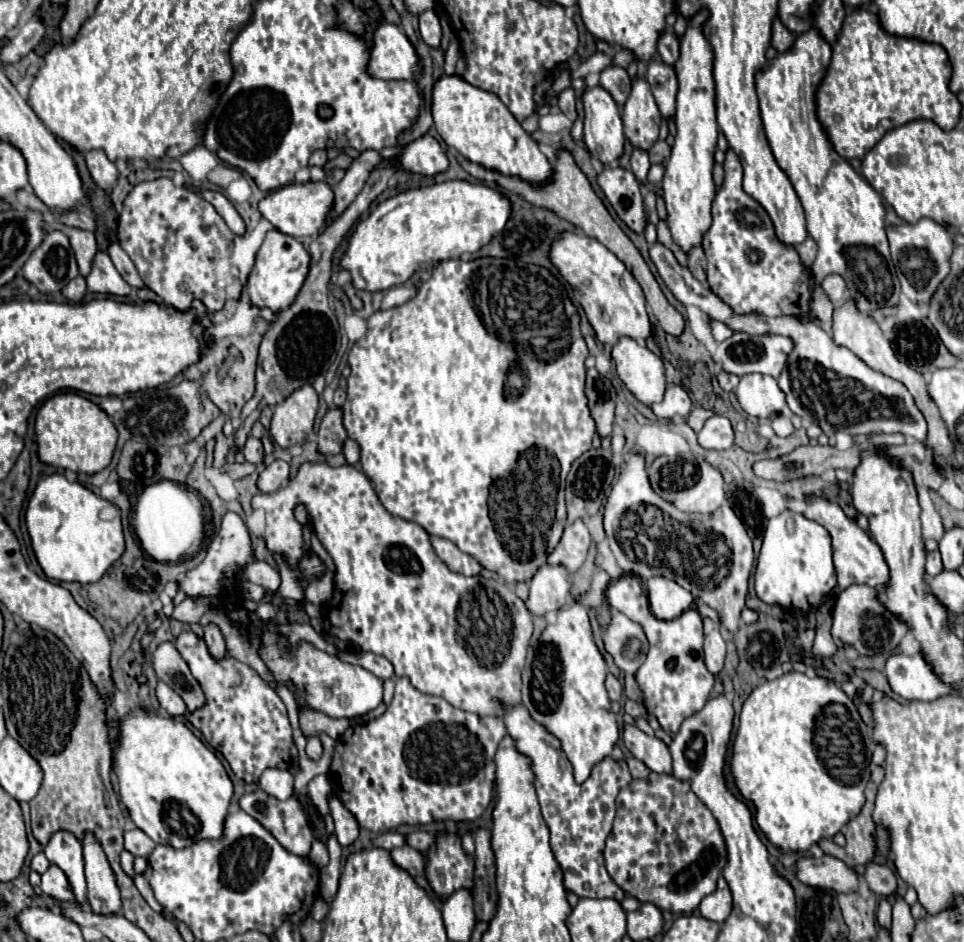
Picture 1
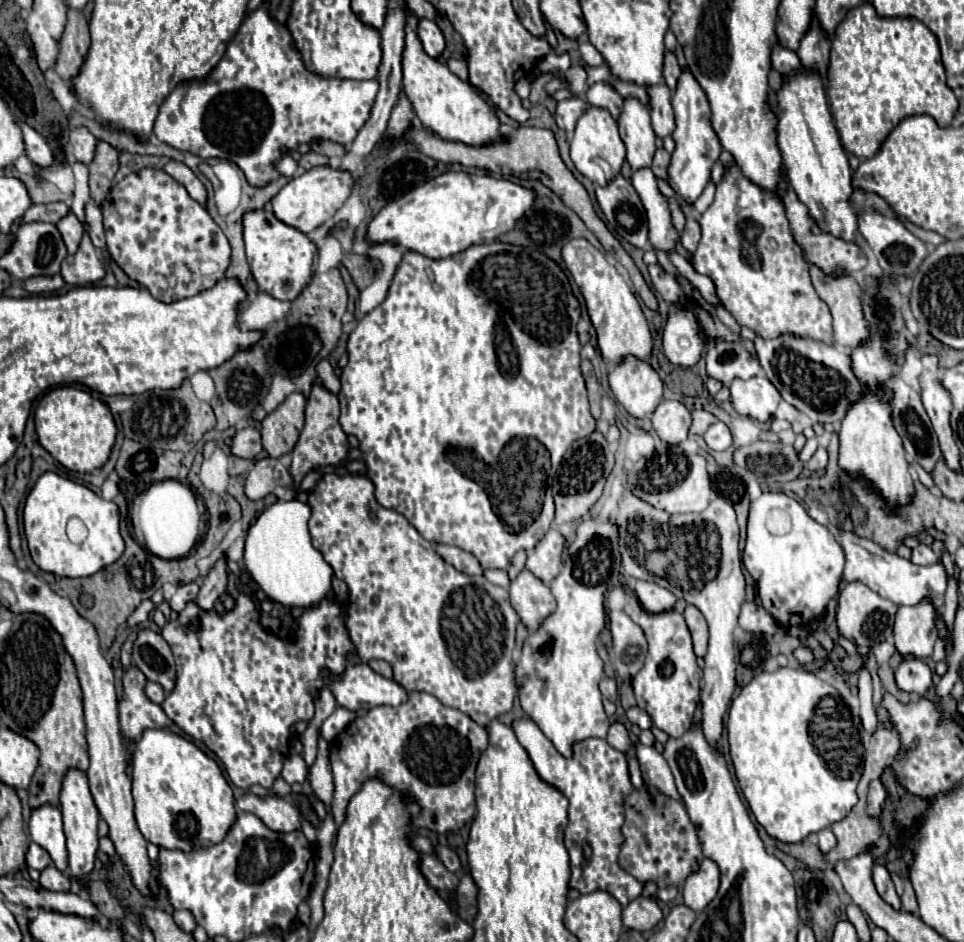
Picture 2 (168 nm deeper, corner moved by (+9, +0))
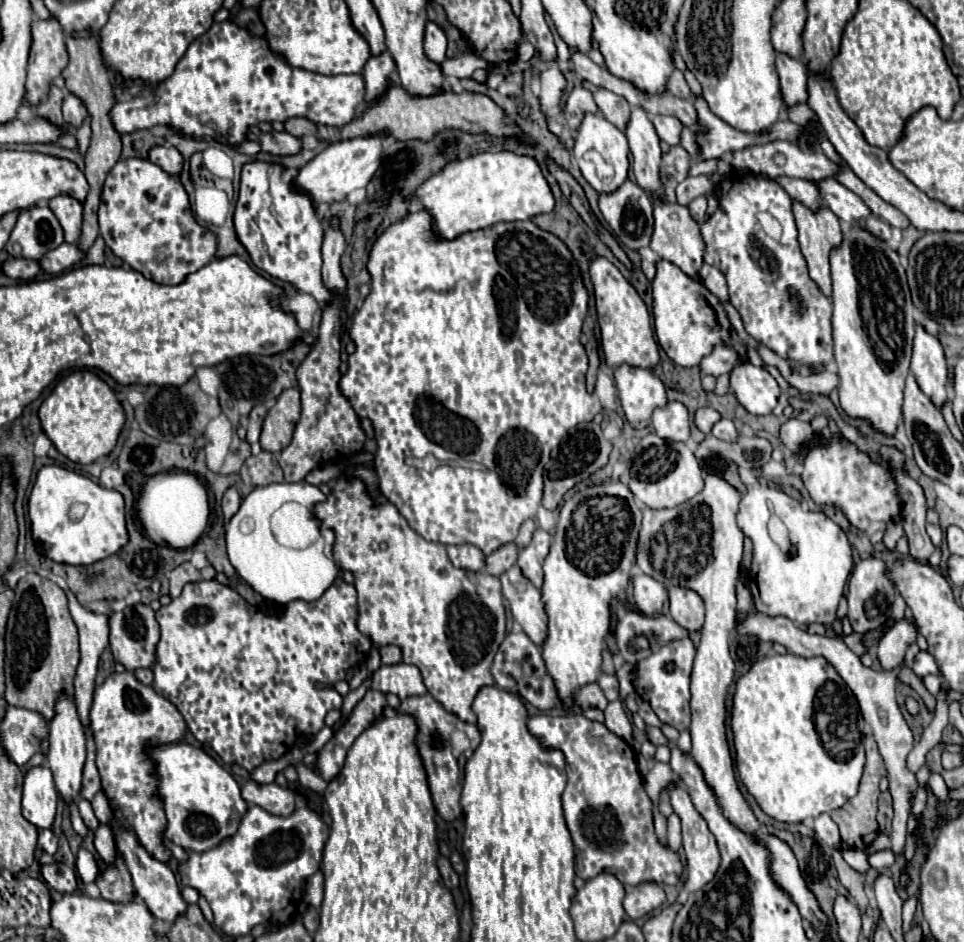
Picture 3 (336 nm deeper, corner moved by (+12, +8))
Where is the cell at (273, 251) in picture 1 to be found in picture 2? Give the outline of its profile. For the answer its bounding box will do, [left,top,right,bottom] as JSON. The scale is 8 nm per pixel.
[243,210,317,302]

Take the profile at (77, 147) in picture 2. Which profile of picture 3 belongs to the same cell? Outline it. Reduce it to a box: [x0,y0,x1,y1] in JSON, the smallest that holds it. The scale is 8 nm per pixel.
[62,94,88,128]

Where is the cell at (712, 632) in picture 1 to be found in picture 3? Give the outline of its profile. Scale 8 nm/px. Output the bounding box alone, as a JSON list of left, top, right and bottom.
[668,586,704,632]

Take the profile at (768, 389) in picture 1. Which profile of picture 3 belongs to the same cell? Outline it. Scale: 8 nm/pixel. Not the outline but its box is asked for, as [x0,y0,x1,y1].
[730,362,780,414]

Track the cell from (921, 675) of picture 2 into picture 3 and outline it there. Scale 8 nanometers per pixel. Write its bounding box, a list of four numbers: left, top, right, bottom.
[912,650,938,678]

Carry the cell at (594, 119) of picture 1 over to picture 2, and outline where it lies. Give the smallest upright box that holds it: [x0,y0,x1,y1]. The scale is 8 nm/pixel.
[571,106,625,186]

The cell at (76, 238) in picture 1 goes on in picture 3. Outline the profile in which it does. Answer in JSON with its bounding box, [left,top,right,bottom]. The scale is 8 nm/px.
[48,196,82,244]

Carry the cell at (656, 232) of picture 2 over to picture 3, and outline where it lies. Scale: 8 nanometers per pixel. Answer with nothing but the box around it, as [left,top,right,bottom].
[650,204,704,278]

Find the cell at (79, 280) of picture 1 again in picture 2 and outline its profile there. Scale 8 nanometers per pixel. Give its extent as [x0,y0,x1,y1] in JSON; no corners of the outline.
[25,274,65,294]

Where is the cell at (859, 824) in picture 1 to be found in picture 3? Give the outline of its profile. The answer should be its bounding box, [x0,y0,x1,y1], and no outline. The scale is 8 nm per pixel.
[830,734,886,850]

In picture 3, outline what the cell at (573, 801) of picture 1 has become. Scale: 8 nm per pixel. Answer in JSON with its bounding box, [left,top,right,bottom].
[528,714,682,886]

